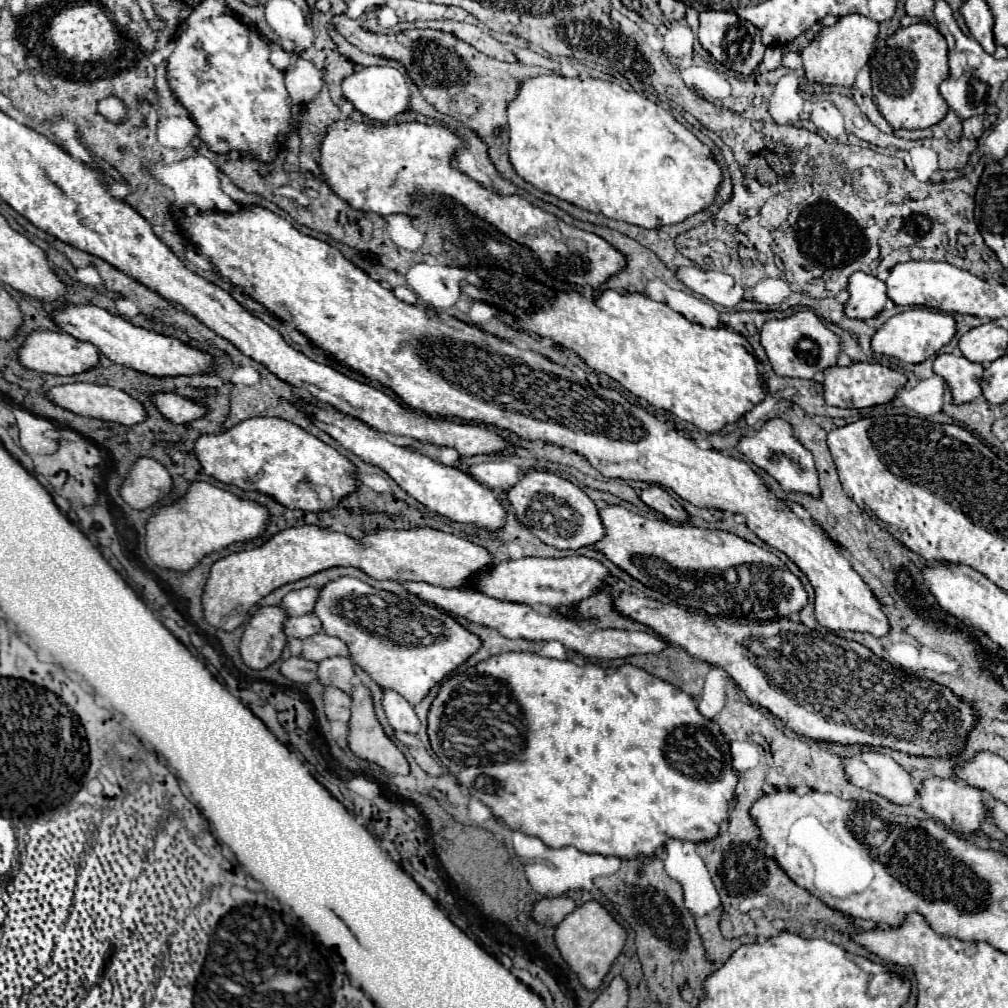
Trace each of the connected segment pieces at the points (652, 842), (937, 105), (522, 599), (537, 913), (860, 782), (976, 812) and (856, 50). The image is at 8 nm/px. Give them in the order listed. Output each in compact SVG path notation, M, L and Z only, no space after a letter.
M500 653L492 655L478 665L446 679L438 695L434 697L428 711L428 737L432 751L438 761L454 773L460 785L464 785L472 797L480 799L484 805L492 809L496 817L500 817L510 829L518 829L526 835L540 837L550 847L576 847L584 853L600 853L614 855L620 859L634 859L638 853L652 857L656 849L666 843L666 839L680 841L708 841L718 835L718 823L728 819L728 801L734 799L734 789L738 783L738 775L732 771L732 757L728 751L728 741L722 735L720 727L702 717L696 709L696 703L682 689L646 673L634 665L622 665L616 669L602 669L594 663L590 665L574 665L572 661L558 661L540 657L536 653Z
M910 25L904 29L898 29L892 37L886 39L886 47L878 51L876 61L872 65L872 91L876 97L876 105L884 119L894 125L896 129L926 129L944 119L948 113L946 101L942 95L938 95L938 85L948 77L948 47L946 39L938 29L932 25Z
M522 557L518 561L506 561L494 565L490 575L478 575L476 587L480 593L500 601L514 601L524 605L548 605L548 607L570 607L590 595L606 589L610 583L610 571L596 559L590 557L564 557L564 559L538 559Z
M542 897L532 907L532 919L540 925L556 927L574 909L576 903L570 897Z
M864 751L846 759L846 775L850 781L870 793L886 797L894 805L912 805L918 801L918 785L912 775L892 757Z
M926 779L920 787L920 801L922 809L942 821L948 829L956 833L966 833L966 835L976 835L980 833L980 827L984 821L990 819L990 801L988 795L982 793L976 787L970 787L962 781L952 781L952 779Z
M846 15L832 27L820 29L816 39L802 51L802 65L806 81L814 85L842 85L850 89L854 85L856 73L866 65L874 41L878 35L878 23L866 19L864 15Z

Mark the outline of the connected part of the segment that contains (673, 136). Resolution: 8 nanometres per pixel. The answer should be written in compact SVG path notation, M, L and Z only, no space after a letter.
M556 73L550 75L538 75L538 77L530 77L524 79L518 87L516 97L508 103L506 109L508 115L508 129L510 129L510 147L508 147L508 155L510 155L510 163L514 167L514 171L528 181L530 185L534 185L536 189L550 193L558 199L564 199L580 209L592 211L592 213L602 213L610 219L616 221L626 221L644 229L654 229L654 227L664 227L664 225L672 225L672 223L680 223L686 217L706 209L716 195L716 187L722 183L722 167L710 157L710 149L706 145L702 145L686 127L682 127L666 109L662 109L660 105L652 103L650 99L646 99L644 95L636 93L636 91L626 91L622 89L618 83L612 81L602 81L602 79L594 79L588 75L578 75L578 77L562 77Z

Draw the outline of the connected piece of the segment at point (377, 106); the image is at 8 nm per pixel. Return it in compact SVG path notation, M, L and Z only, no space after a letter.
M354 67L354 73L342 81L342 91L344 91L344 97L354 105L354 109L372 121L386 123L398 113L404 113L410 109L404 75L392 67Z

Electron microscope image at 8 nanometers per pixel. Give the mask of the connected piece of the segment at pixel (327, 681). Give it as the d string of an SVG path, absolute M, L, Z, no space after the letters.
M330 657L330 659L324 659L318 663L316 675L322 685L334 685L334 687L350 693L350 689L352 689L350 681L354 679L354 665L352 665L350 657Z

